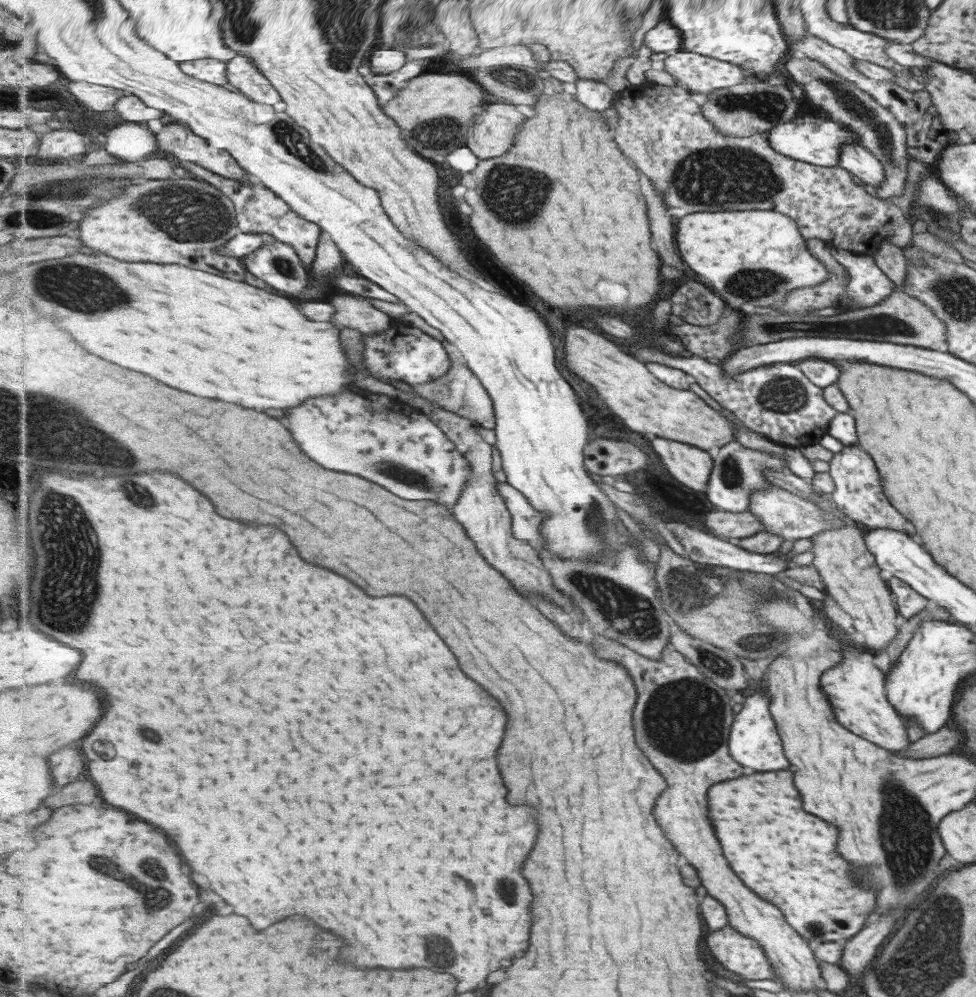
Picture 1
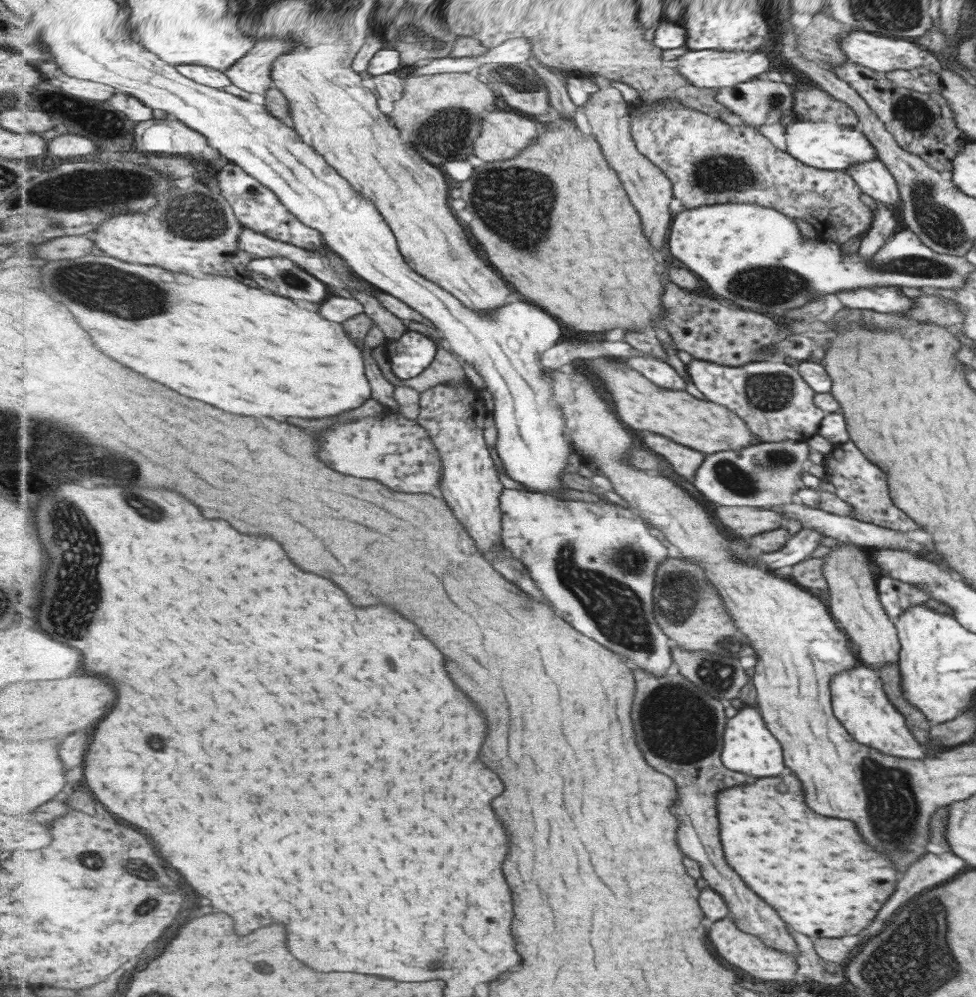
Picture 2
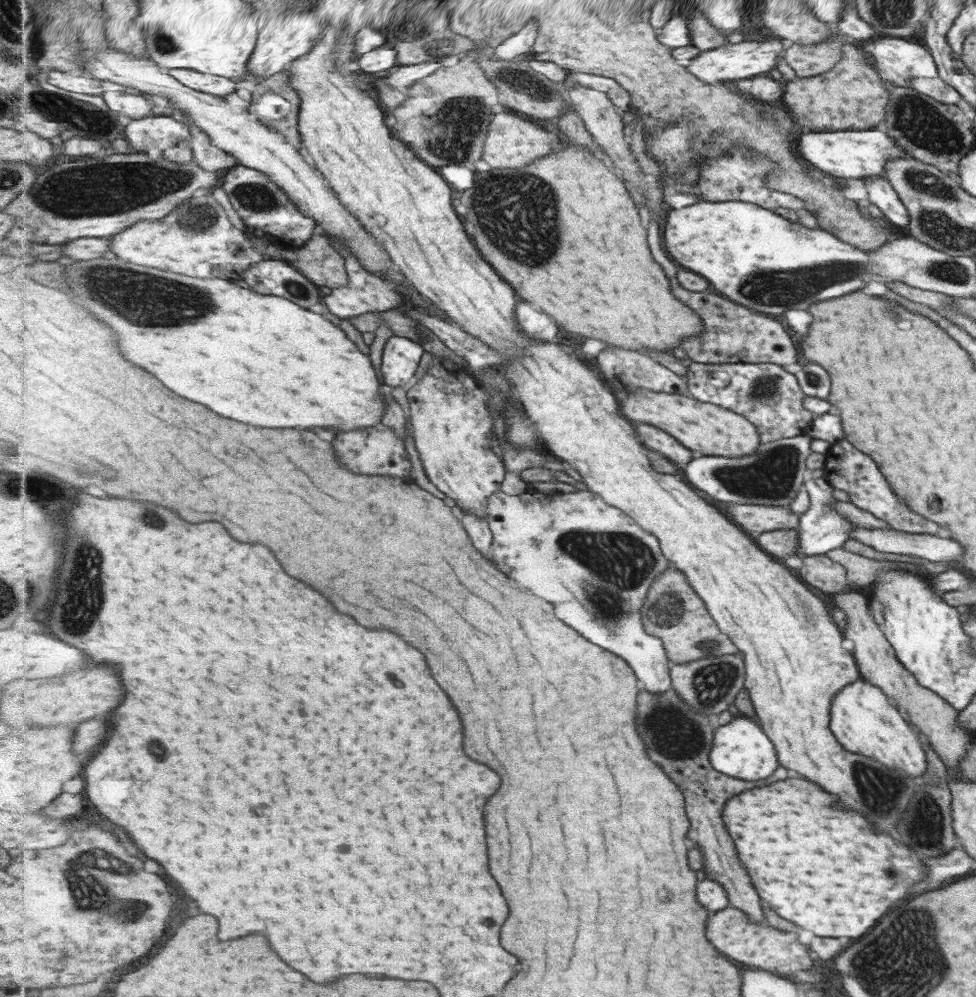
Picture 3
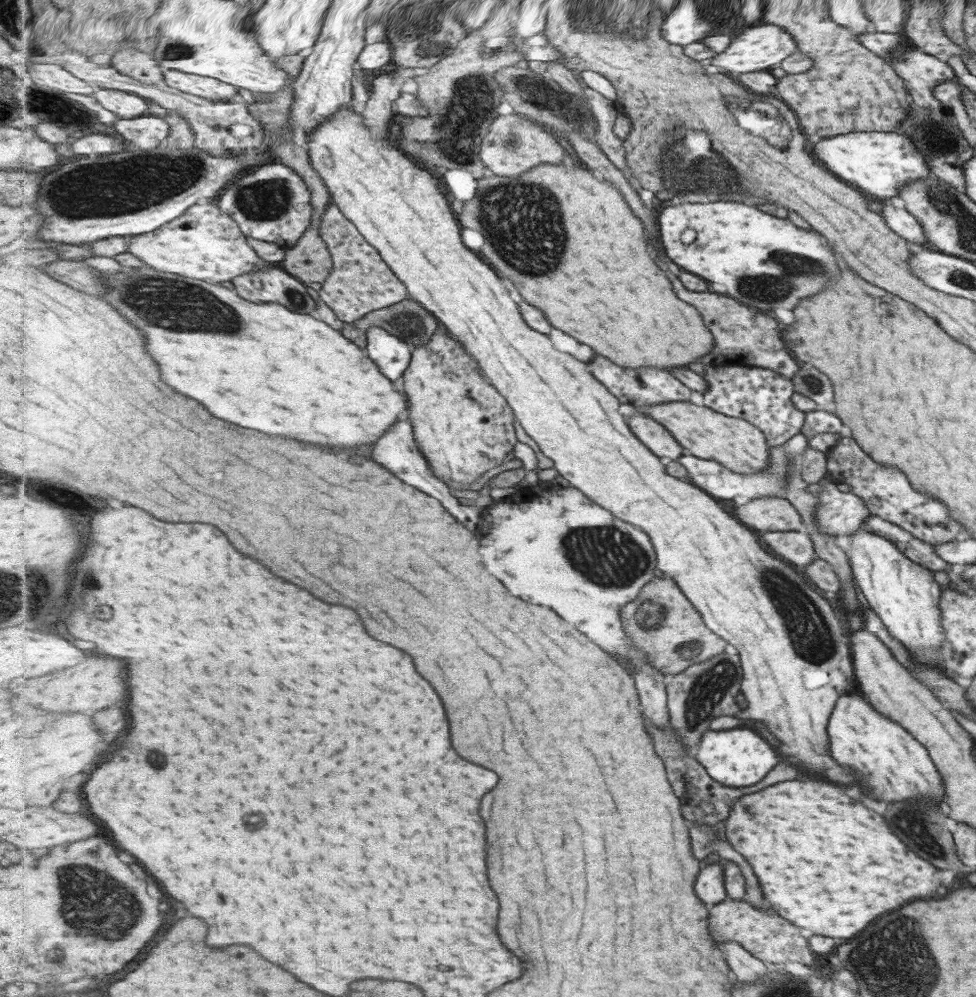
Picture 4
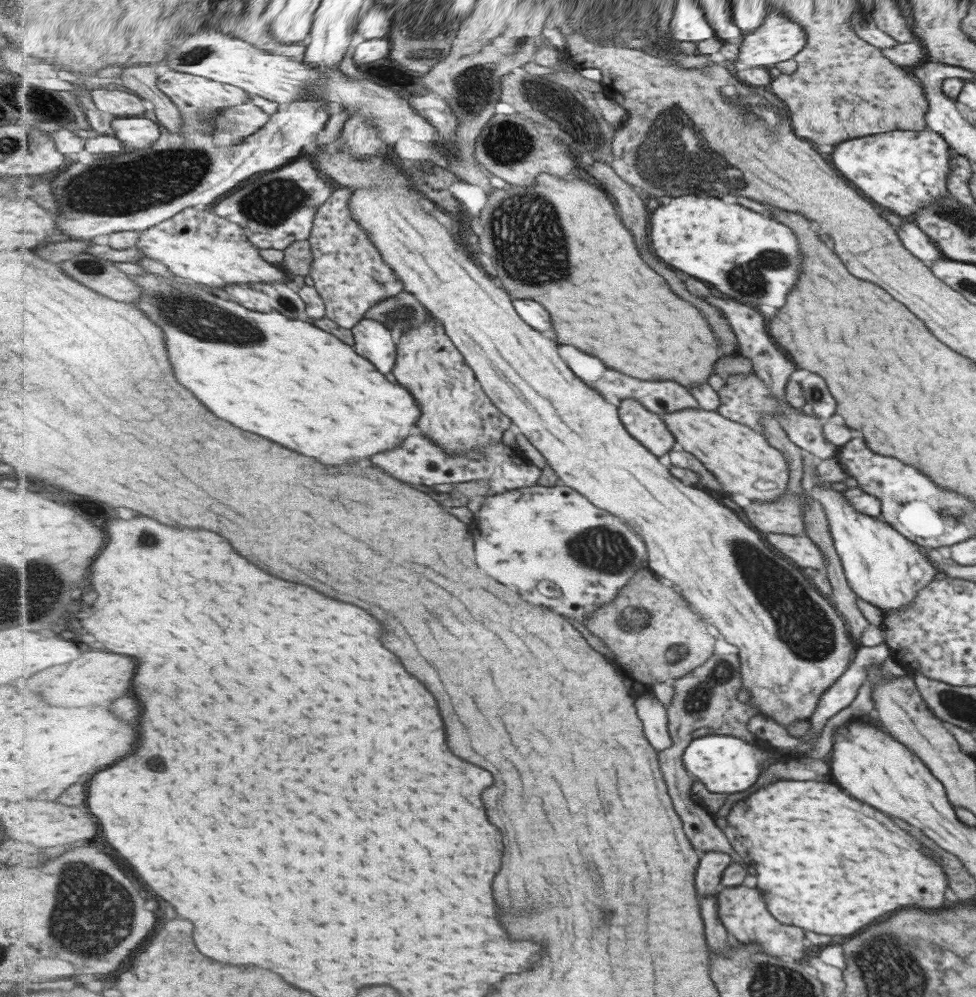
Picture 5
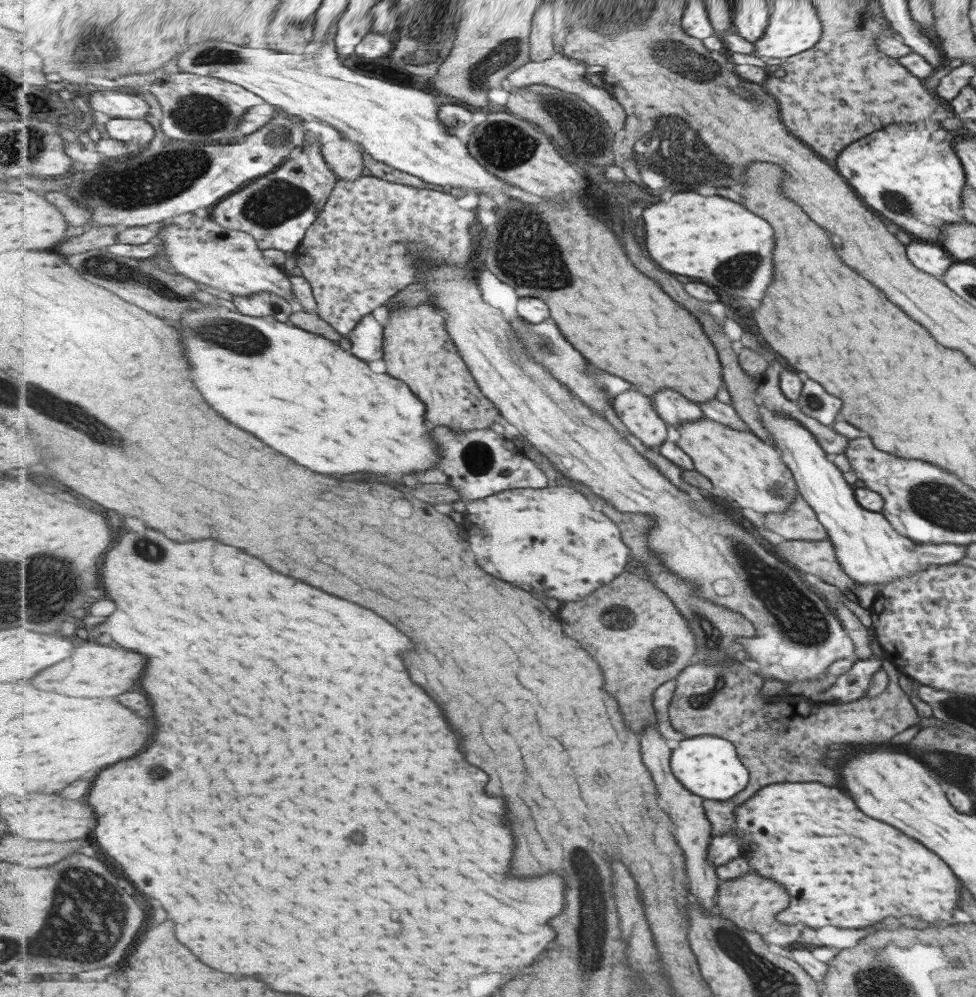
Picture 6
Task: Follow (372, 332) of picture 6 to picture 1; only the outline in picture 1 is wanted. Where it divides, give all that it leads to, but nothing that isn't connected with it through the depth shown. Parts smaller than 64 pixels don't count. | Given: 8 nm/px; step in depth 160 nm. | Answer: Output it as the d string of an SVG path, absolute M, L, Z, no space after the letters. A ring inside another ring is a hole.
M397 322L390 325L387 330L376 335L364 336L364 367L372 377L391 384L393 380L401 380L411 384L427 384L445 376L452 367L450 354L445 350L445 345L434 336L423 332L419 327L411 327L405 322Z

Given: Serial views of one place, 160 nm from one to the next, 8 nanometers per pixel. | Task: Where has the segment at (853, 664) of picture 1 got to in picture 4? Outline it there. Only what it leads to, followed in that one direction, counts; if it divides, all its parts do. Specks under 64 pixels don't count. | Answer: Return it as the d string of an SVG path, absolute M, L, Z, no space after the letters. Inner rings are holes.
M851 689L837 700L833 714L829 718L828 733L831 742L831 756L841 766L851 766L861 776L861 784L871 786L875 790L867 790L875 800L935 800L942 802L945 798L945 789L941 774L934 768L926 747L919 744L914 737L890 717L883 716L876 710L870 701L865 701L857 690Z

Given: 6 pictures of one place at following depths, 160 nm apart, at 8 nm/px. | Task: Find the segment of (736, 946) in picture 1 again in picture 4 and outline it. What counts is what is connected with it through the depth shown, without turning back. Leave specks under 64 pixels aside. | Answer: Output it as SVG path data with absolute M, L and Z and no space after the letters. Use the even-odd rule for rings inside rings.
M726 897L721 902L711 906L711 936L714 936L716 943L736 942L737 945L744 948L751 956L758 958L762 962L781 962L796 961L809 966L813 962L813 956L807 948L805 938L801 938L799 928L789 924L787 920L757 910L755 906L749 906L749 901L733 900Z

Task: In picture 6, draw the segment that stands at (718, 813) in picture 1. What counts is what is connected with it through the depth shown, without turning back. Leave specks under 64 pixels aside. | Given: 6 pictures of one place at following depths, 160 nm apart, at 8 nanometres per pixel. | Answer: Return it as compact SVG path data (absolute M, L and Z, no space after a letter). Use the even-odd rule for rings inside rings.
M793 782L793 784L771 784L767 788L763 788L763 792L755 792L750 796L751 800L745 799L739 806L734 808L734 832L741 840L739 855L747 860L747 864L751 864L749 868L753 868L755 872L759 872L759 876L769 878L769 880L779 880L779 884L783 884L783 888L787 888L787 892L791 892L791 908L787 908L787 912L779 912L778 920L783 920L783 924L797 924L801 922L803 926L809 928L821 928L821 926L835 926L835 928L863 928L863 926L871 926L883 918L901 918L901 916L915 916L921 918L925 922L933 922L933 920L949 920L953 908L957 908L957 900L959 900L959 888L957 888L957 878L951 874L951 870L947 868L947 864L943 864L943 860L939 856L935 856L933 852L929 852L925 846L921 846L919 842L911 840L909 836L901 834L899 830L895 830L889 824L883 824L879 820L873 820L865 814L861 814L853 800L847 798L843 792L839 792L837 788L827 788L821 786L817 782Z

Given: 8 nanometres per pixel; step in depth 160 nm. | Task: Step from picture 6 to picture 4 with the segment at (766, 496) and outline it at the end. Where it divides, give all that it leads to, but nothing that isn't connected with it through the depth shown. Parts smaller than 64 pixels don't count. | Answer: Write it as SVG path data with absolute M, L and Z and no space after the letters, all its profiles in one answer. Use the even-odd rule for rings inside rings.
M670 402L643 407L643 413L655 416L665 428L671 428L671 434L683 444L685 452L691 456L715 461L727 470L742 475L765 471L769 467L769 446L765 434L748 424L746 420L725 416L706 406L697 406L691 402Z

